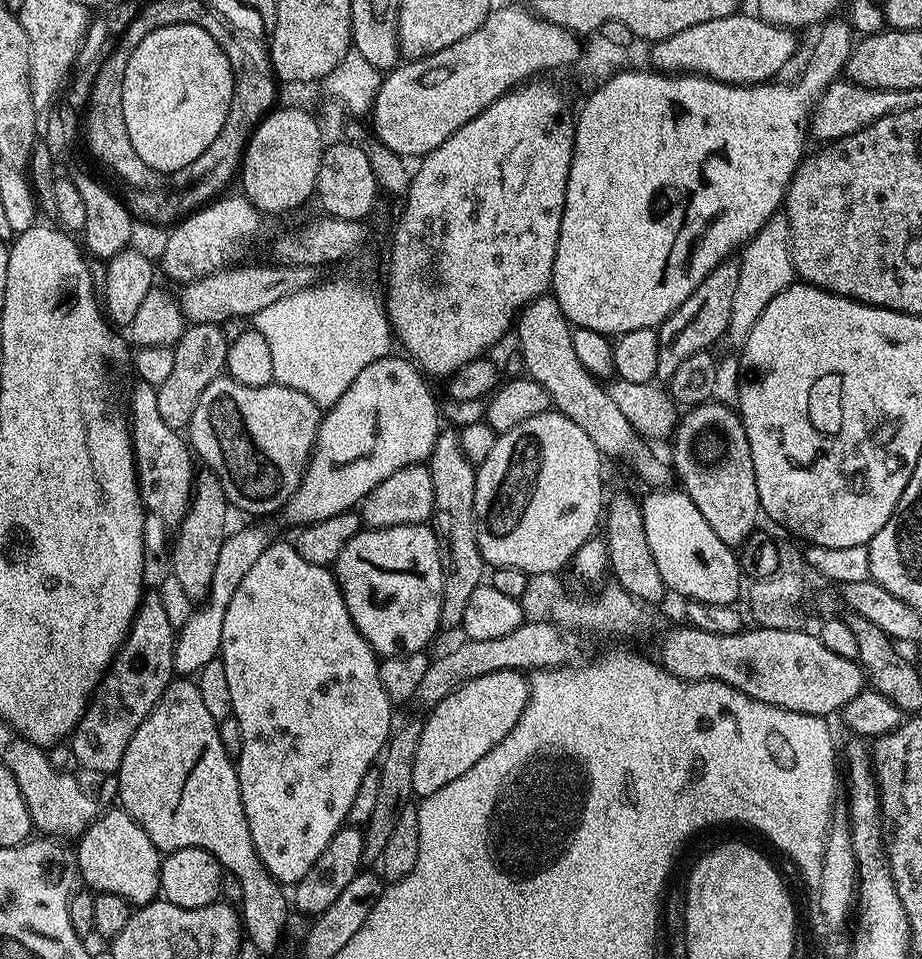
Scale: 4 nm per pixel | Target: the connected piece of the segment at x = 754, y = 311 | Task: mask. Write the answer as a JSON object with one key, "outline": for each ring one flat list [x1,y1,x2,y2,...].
{"outline":[[783,212,772,215,766,226,755,235,754,239,749,240,741,249,740,255,743,258,739,259,739,280,737,292,733,299,733,312,730,313,730,326,728,327,726,338,728,342,734,345,734,348,741,348,745,344,746,338,749,337,749,332,752,329,752,324,758,320,758,315,762,314,766,306,770,304,771,298,774,298,782,290,789,287,795,279,793,270,791,245,789,244,789,218]]}

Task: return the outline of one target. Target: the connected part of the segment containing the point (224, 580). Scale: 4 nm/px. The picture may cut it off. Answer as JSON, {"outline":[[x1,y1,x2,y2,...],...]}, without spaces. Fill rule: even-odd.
{"outline":[[244,528,241,532,233,531,224,537,222,551,218,553,218,562,214,565,214,579,210,582,210,594,193,611,192,616,176,633,174,646,174,669,181,677,195,677,206,666,206,662,217,659,222,642,222,618,226,618,226,606,230,606,230,598,234,598,234,590,238,590,238,582,246,578,250,566,262,558,267,550,270,537,264,528]]}

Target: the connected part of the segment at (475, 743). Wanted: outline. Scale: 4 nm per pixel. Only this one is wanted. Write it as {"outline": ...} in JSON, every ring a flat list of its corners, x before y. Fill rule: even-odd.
{"outline":[[498,670,494,674,482,674,466,686,458,686,442,702,427,713,422,738,418,738,418,754,414,758,413,793,423,798,442,790,454,778,462,778,478,758,486,758,510,730,522,718,522,710,528,705,529,677,523,671]]}

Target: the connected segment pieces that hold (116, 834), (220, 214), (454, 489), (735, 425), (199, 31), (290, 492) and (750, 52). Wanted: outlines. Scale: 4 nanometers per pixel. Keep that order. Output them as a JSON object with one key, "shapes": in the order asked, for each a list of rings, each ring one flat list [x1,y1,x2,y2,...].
{"shapes":[[[113,806,109,812,101,811,92,821,92,825,79,836,77,844,80,845,75,845,74,851,78,876,81,881,85,880,89,884,85,884,89,889,95,890,97,893,105,892,114,894,118,898,126,898,128,903,133,906,151,904,161,895,160,862,162,853,154,846,154,842,150,842,146,830,142,830,142,826,138,822,134,822,134,818,130,818,130,814,123,808]],[[243,194,228,195,221,195,183,217,165,238,160,260,158,256,158,268,163,275,165,272,170,279,177,280,177,285,183,286,192,280,200,280,203,276,239,265,243,261,240,259,259,238,261,212]],[[441,431,434,442,434,450,426,461,430,479,434,481,434,531,440,540,442,558,442,614,440,627,459,629,464,623,470,594,478,590,486,576,486,565,476,541,474,518,474,482,476,468,462,454,459,431]],[[709,402,699,404,697,408,687,409,679,417,674,435,671,437,672,456,670,463,677,481,681,480,682,491,691,498,694,506,710,522,710,530,722,538,729,546,740,546,752,532,757,531,756,519,761,519,758,482,754,478,754,458,750,454,750,442,746,438,746,426,740,420,735,407]],[[164,24,161,29,145,31,138,50,134,50,134,54,130,54,130,62,126,66,126,79,122,82,122,118,126,118,124,134,130,138,130,146,134,146,134,154,138,154,138,158,142,158,142,162,146,162,146,166,155,170,157,174,164,174,164,172,175,174,186,166,190,166,190,162,194,162,194,158,198,158,206,151,210,142,214,142,214,138,218,138,218,134,226,122,226,114,230,110,230,98,235,92,234,82,234,74,231,72,231,64,227,60,226,54,214,38,198,25]],[[221,374,202,390,202,398,198,398,198,406,194,406,186,436,193,453,204,459,203,467,222,482,229,505,252,516,264,516,267,512,279,513,298,490,308,469,321,419,321,408,298,390,290,390,275,382,266,386,242,386,242,382,234,377]],[[759,15,714,18,710,22,698,22,698,26,686,26,670,38,655,41,652,48,651,67,669,74,708,76,711,80,727,84,763,84,771,81,796,52,797,33,760,19]]]}

